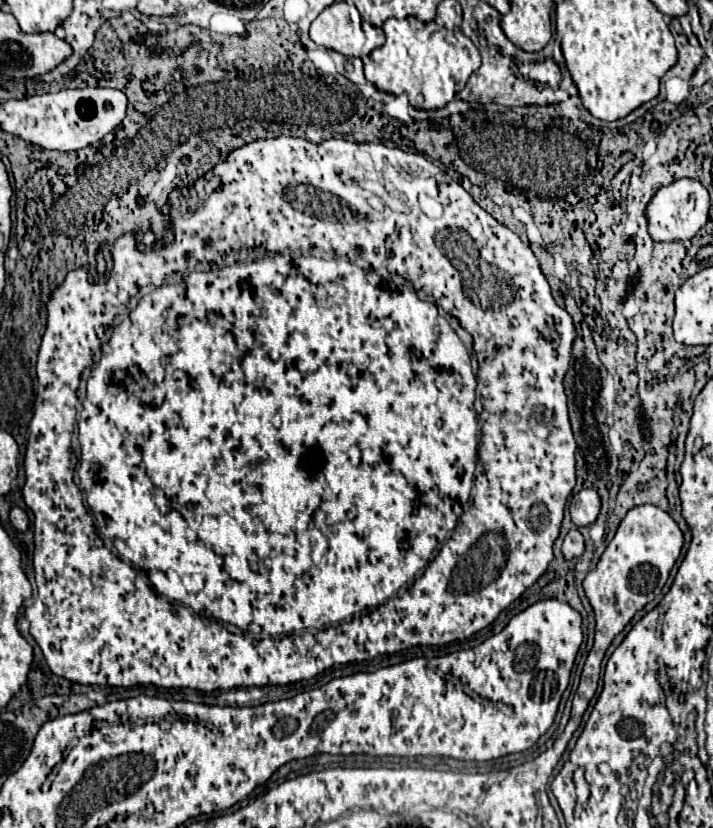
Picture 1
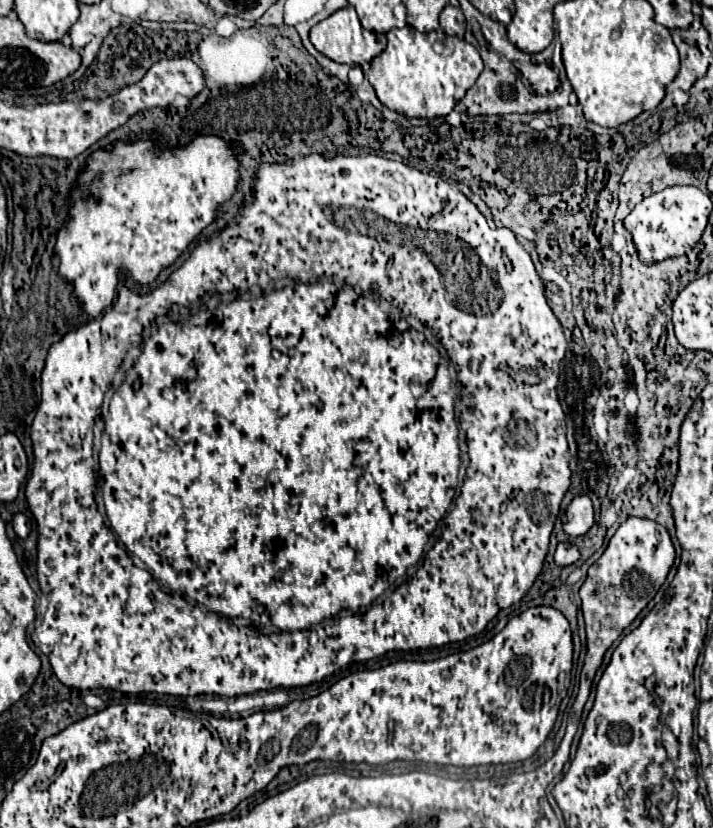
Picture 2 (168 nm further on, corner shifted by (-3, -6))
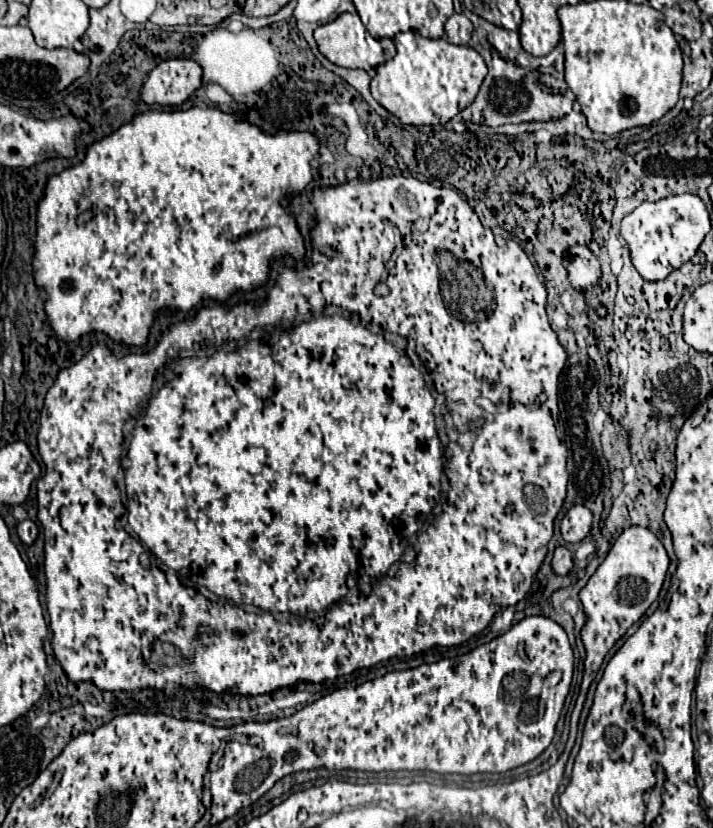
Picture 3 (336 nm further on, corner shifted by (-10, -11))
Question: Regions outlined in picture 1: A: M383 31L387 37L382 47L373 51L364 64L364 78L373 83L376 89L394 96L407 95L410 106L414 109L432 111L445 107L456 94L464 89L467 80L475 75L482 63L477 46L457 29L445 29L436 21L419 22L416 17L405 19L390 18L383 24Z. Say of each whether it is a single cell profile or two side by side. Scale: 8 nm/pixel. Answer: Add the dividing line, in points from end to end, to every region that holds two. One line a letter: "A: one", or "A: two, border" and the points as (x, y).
A: one

